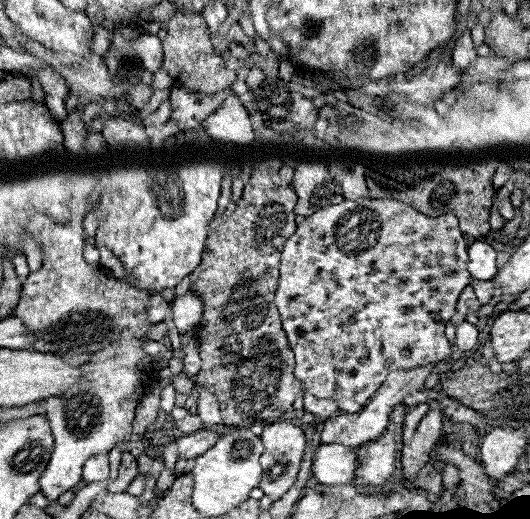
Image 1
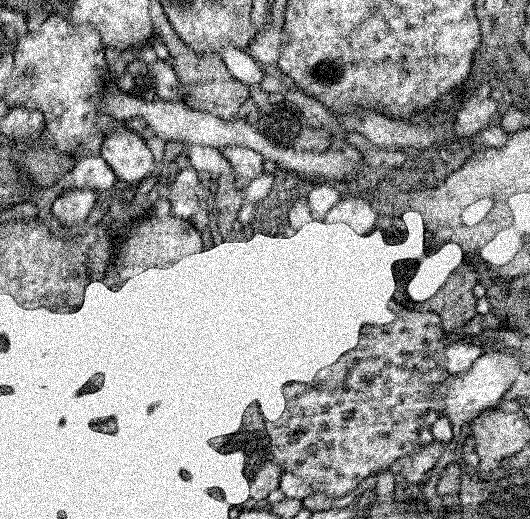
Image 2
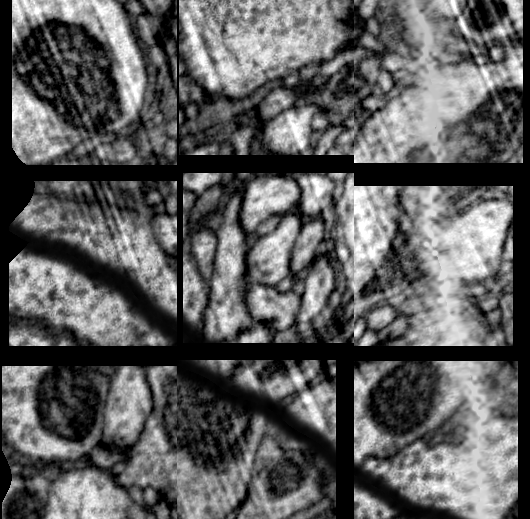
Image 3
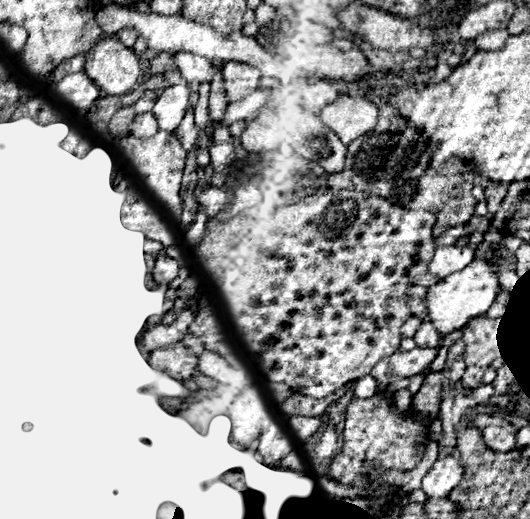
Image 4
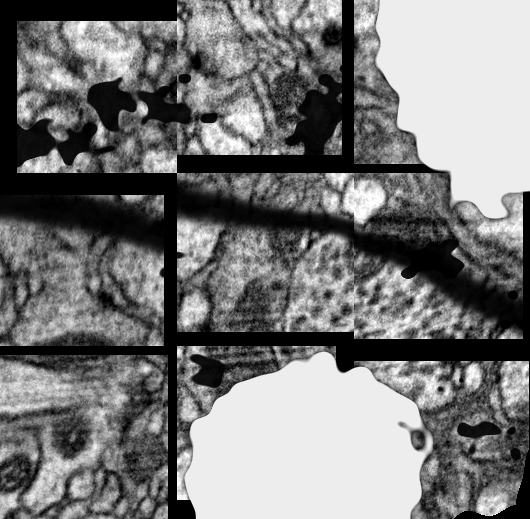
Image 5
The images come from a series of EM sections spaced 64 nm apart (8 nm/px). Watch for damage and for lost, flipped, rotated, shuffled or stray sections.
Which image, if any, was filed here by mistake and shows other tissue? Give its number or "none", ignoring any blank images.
3

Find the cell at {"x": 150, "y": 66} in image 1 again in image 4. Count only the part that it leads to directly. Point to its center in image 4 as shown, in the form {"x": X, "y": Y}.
{"x": 166, "y": 2}

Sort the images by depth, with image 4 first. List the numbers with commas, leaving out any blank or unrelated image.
4, 2, 5, 1

